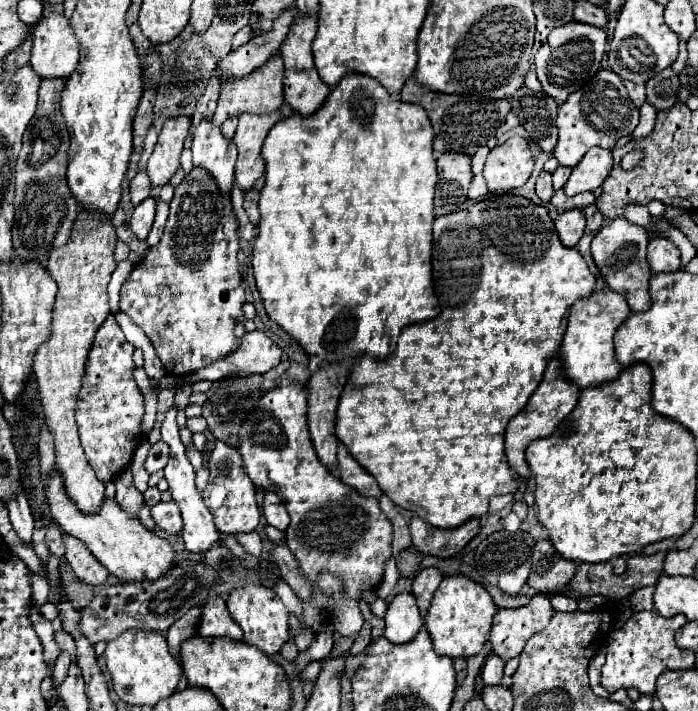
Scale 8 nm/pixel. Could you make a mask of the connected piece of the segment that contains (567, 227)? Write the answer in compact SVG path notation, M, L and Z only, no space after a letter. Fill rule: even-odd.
M578 208L566 210L556 218L556 232L558 232L562 244L568 246L568 248L574 248L580 242L584 228L586 228L584 212L578 210Z

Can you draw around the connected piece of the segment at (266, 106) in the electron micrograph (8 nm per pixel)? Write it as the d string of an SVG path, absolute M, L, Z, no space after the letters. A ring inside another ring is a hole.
M272 56L266 64L262 64L262 68L254 70L248 74L248 78L240 78L240 80L232 80L232 82L224 82L222 90L220 90L220 100L218 100L218 108L216 114L212 118L214 124L222 124L224 120L232 118L232 116L240 116L244 112L252 112L252 114L268 114L268 112L276 112L282 104L284 104L284 96L282 96L282 76L284 76L284 62L280 60L280 56Z

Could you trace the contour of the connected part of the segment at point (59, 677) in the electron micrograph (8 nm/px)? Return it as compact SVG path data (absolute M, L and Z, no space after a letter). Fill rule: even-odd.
M62 652L60 658L58 658L58 662L56 662L56 670L54 670L54 678L56 678L56 684L58 684L58 686L64 682L70 662L72 662L72 656L70 656L68 652Z

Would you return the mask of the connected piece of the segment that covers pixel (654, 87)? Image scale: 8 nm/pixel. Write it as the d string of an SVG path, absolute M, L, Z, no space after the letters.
M666 68L660 74L656 74L652 80L648 80L646 84L648 102L656 110L668 110L678 102L678 88L680 88L678 76L670 68Z

